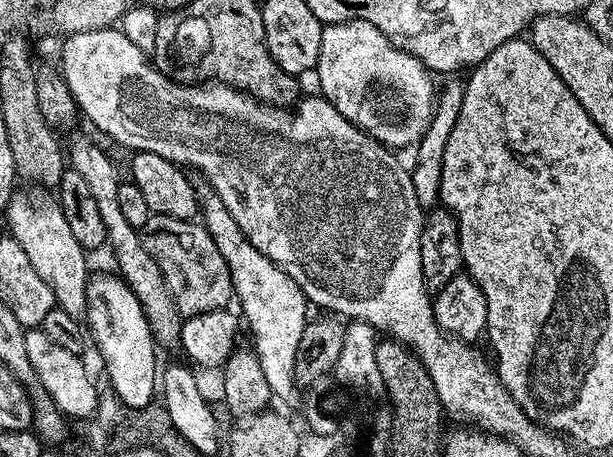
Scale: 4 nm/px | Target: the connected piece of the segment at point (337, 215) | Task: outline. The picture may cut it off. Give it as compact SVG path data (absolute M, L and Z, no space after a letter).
M116 26L90 30L88 33L76 33L67 37L63 44L64 49L60 52L58 68L63 73L66 86L69 87L70 94L76 100L77 109L82 113L83 119L85 116L98 131L105 132L110 139L117 140L122 147L132 148L133 153L162 154L162 158L179 164L185 170L197 168L204 175L201 177L209 184L212 191L218 194L218 198L222 198L226 210L230 210L230 214L234 214L234 222L238 222L245 238L259 252L266 254L278 264L283 272L290 274L290 278L294 278L296 285L304 291L304 299L308 301L309 305L316 307L317 304L320 310L328 314L335 314L340 318L353 316L356 320L365 320L366 323L381 328L384 334L391 336L391 339L400 340L406 347L412 349L416 357L426 366L426 370L440 395L441 406L452 404L452 396L460 396L460 388L464 388L464 392L476 392L476 376L488 376L493 365L490 363L489 357L487 355L484 357L476 349L476 346L463 340L457 340L455 336L445 332L436 320L432 309L434 300L430 295L428 285L424 283L424 275L422 274L422 234L424 233L426 212L418 204L414 183L411 181L411 171L400 165L400 160L396 157L399 155L393 149L384 147L373 136L350 123L330 101L319 94L308 96L304 101L301 99L295 107L291 108L256 100L247 92L241 92L239 88L232 88L229 84L219 82L179 84L176 81L178 79L160 71L150 59L149 53L138 50L138 46L134 46L134 42L130 42L130 38L126 38L126 34Z

